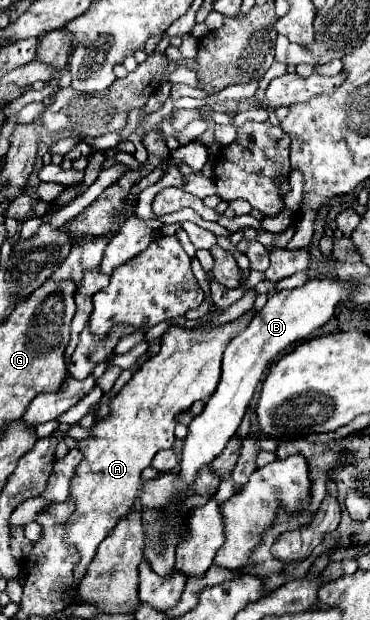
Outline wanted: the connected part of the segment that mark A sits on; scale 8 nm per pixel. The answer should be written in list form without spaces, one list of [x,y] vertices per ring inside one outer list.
[[[248,310],[244,312],[240,318],[226,322],[222,326],[214,326],[214,328],[196,328],[196,330],[188,330],[182,326],[170,326],[164,336],[162,336],[162,344],[160,344],[160,352],[146,360],[136,374],[132,376],[130,382],[126,382],[126,386],[118,392],[118,396],[112,398],[110,404],[110,414],[92,428],[94,438],[90,440],[80,440],[78,448],[84,454],[86,460],[82,460],[82,464],[78,464],[76,468],[76,478],[72,480],[72,490],[70,490],[70,498],[76,500],[76,510],[70,516],[70,520],[66,522],[66,542],[74,544],[80,552],[80,564],[76,566],[74,576],[82,578],[86,572],[86,566],[92,562],[98,544],[106,538],[106,534],[116,526],[116,522],[126,516],[134,502],[136,496],[140,494],[142,488],[142,478],[140,472],[150,466],[154,454],[158,450],[164,448],[172,448],[174,444],[174,424],[176,424],[176,416],[186,412],[196,400],[208,400],[212,396],[212,392],[216,390],[218,382],[220,382],[220,364],[222,364],[222,354],[226,350],[226,344],[240,334],[250,320],[254,318],[256,312]]]

